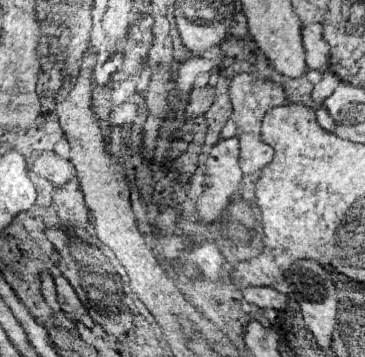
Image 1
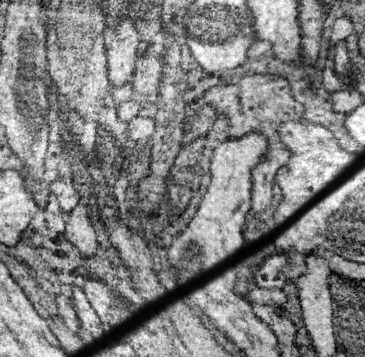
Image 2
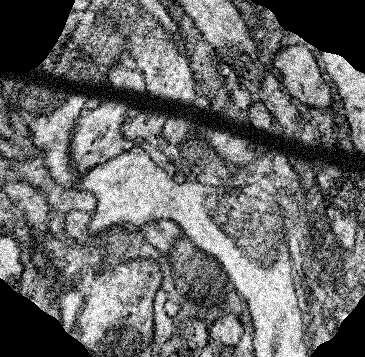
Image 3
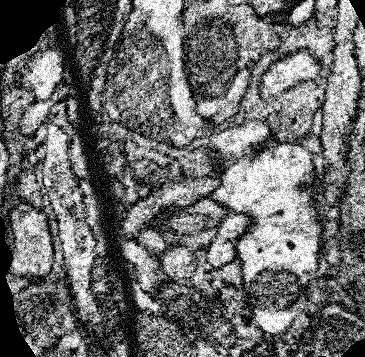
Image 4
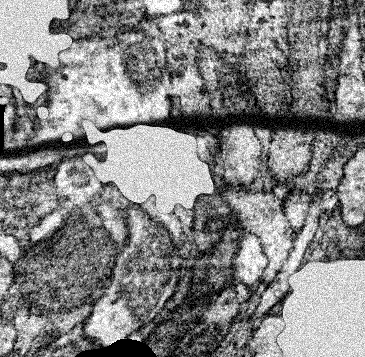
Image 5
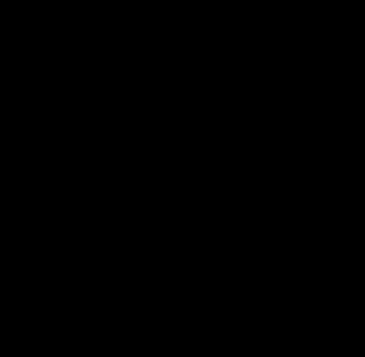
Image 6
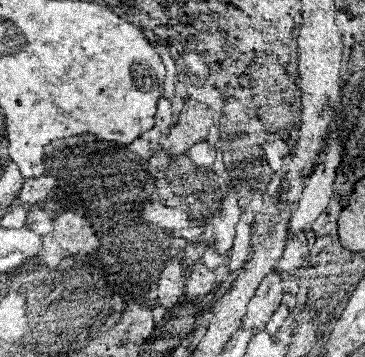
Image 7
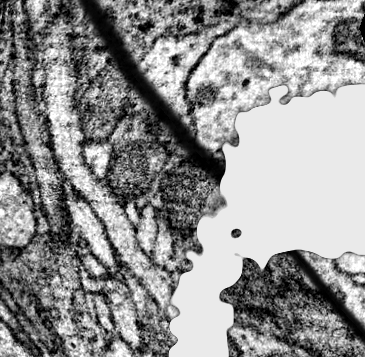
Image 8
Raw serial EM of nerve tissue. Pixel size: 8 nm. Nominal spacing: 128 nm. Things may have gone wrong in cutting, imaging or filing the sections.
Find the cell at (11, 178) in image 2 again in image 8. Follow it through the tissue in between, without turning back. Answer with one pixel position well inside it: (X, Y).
(5, 214)

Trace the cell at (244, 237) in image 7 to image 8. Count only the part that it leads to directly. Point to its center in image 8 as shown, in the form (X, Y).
(146, 229)

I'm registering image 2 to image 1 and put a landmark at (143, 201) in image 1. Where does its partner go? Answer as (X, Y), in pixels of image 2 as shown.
(149, 212)

